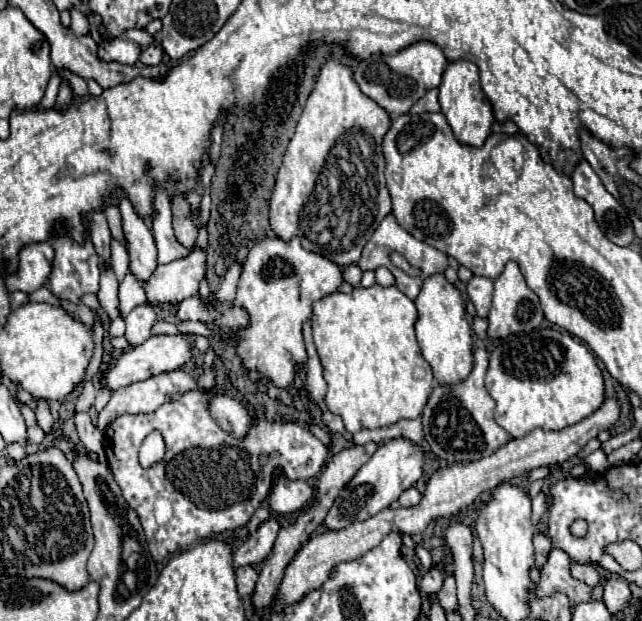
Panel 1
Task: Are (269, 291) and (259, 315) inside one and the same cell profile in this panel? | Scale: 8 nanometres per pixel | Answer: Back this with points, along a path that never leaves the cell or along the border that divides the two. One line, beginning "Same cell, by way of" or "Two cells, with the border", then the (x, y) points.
Same cell, by way of (266, 312)

